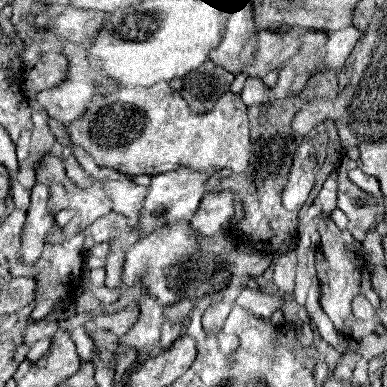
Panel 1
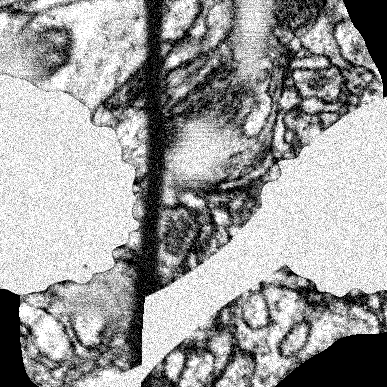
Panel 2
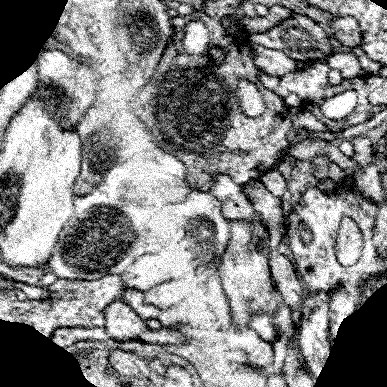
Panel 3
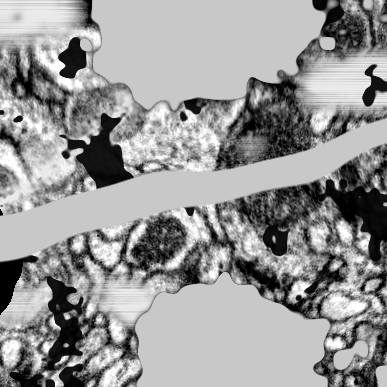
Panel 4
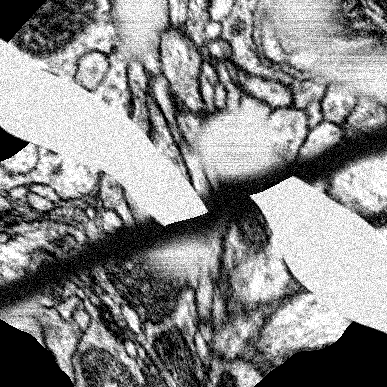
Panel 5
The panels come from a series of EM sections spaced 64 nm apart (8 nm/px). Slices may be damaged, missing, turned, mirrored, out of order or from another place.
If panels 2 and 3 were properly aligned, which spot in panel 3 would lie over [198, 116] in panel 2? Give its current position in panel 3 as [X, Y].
[189, 119]

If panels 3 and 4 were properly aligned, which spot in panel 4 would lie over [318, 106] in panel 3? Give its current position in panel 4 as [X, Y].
[337, 291]

